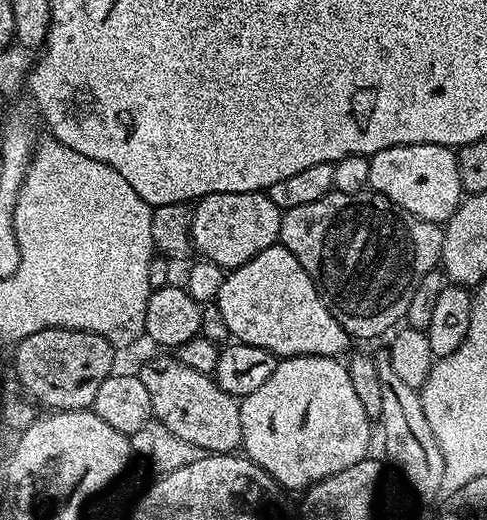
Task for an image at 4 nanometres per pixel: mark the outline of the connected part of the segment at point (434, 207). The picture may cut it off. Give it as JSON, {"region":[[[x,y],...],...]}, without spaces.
{"region":[[[411,144],[387,148],[369,158],[369,186],[425,222],[444,224],[463,201],[456,153],[439,144]]]}

